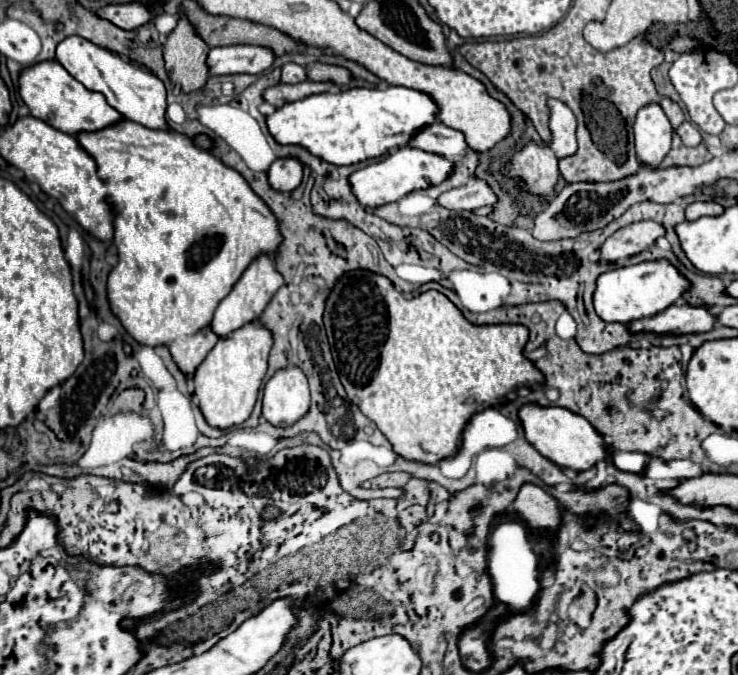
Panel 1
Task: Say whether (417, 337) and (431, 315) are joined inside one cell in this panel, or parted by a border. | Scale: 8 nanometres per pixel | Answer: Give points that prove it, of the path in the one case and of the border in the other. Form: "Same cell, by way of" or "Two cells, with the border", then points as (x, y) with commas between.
Same cell, by way of (424, 325)

